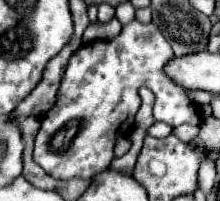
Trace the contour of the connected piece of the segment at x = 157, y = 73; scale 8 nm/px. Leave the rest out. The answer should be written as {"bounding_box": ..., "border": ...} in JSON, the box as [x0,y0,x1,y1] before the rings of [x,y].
{"bounding_box":[34,19,202,179],"border":[[[138,19],[130,21],[128,25],[122,27],[122,31],[112,37],[112,39],[98,39],[88,45],[82,45],[68,61],[66,71],[60,81],[56,105],[44,113],[42,117],[42,127],[36,135],[34,143],[34,161],[50,173],[54,179],[70,179],[70,177],[94,177],[96,173],[108,169],[110,161],[114,159],[114,143],[118,137],[128,137],[134,127],[134,115],[140,105],[138,89],[148,87],[156,95],[156,105],[154,105],[154,117],[156,121],[168,123],[170,127],[178,125],[200,125],[202,117],[200,111],[192,105],[188,91],[174,83],[164,67],[174,59],[174,51],[170,43],[162,37],[160,29],[154,23],[140,23]]]}

